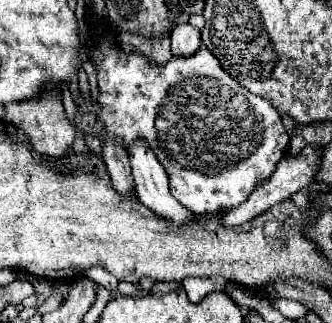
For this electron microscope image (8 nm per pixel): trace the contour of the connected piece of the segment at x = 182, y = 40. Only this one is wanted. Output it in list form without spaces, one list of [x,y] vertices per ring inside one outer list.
[[[188,22],[174,26],[170,40],[172,40],[172,54],[180,56],[180,58],[196,54],[200,44],[202,44],[200,42],[200,30],[190,26]]]

